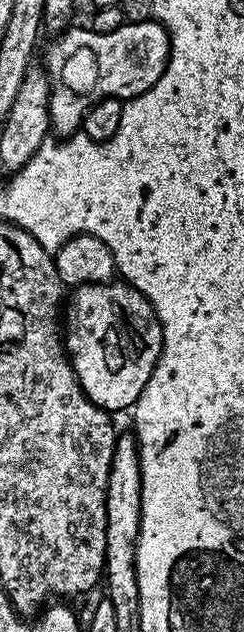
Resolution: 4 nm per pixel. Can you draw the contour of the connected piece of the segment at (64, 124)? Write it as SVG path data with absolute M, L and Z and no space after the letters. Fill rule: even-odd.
M156 19L133 24L127 22L119 26L119 30L111 30L111 34L99 34L88 27L71 28L58 35L62 36L50 46L43 61L52 84L49 93L51 128L65 138L82 127L83 117L82 109L69 108L65 88L70 88L77 96L90 96L93 102L105 97L128 102L151 90L151 86L159 82L169 61L169 32Z

